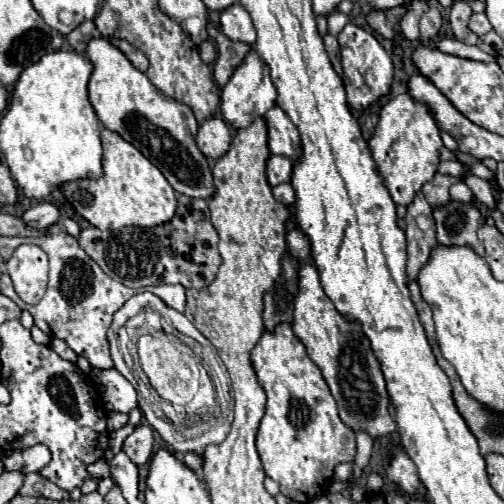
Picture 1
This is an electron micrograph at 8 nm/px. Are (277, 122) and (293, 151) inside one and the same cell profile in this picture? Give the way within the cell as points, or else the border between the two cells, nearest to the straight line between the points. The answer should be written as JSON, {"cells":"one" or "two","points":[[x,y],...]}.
{"cells":"one","points":[[287,141],[289,150]]}

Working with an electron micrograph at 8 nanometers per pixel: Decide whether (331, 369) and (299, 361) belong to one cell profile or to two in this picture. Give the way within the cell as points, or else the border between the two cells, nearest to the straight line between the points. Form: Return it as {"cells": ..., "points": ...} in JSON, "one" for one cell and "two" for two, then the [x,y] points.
{"cells":"two","points":[[293,323],[294,333],[306,346],[308,357],[312,359],[322,372],[322,377],[324,377],[324,381],[328,384],[338,408]]}

